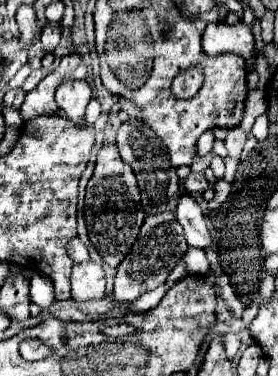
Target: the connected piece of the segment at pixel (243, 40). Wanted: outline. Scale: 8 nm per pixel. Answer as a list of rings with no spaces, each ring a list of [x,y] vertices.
[[[223,21],[207,25],[203,33],[203,51],[207,51],[207,55],[211,56],[221,53],[237,53],[245,59],[249,71],[257,53],[253,33],[245,27],[245,23],[239,23],[239,27],[231,27]]]

